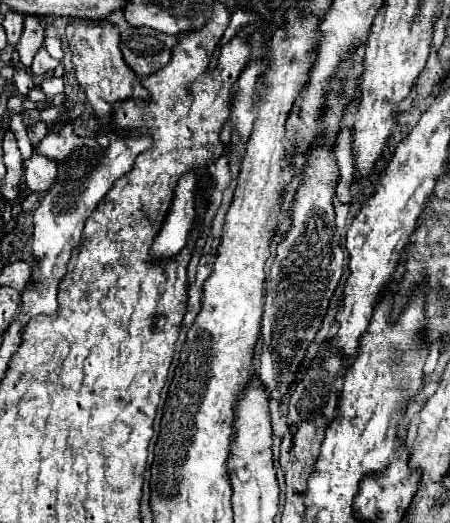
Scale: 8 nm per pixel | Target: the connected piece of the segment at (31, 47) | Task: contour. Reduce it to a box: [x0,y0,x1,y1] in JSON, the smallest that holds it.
[16,16,44,70]

